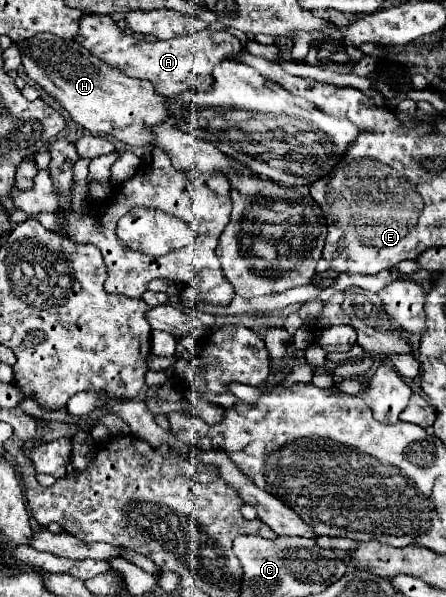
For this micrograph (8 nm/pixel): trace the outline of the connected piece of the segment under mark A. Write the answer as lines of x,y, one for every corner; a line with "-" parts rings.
82,16
78,20
76,42
90,50
102,62
122,70
132,78
146,78
154,84
156,92
162,96
176,96
182,90
210,90
212,86
212,68
226,60
238,50
238,38
228,30
200,30
190,32
174,40
156,40
146,42
138,40
118,28
112,16

